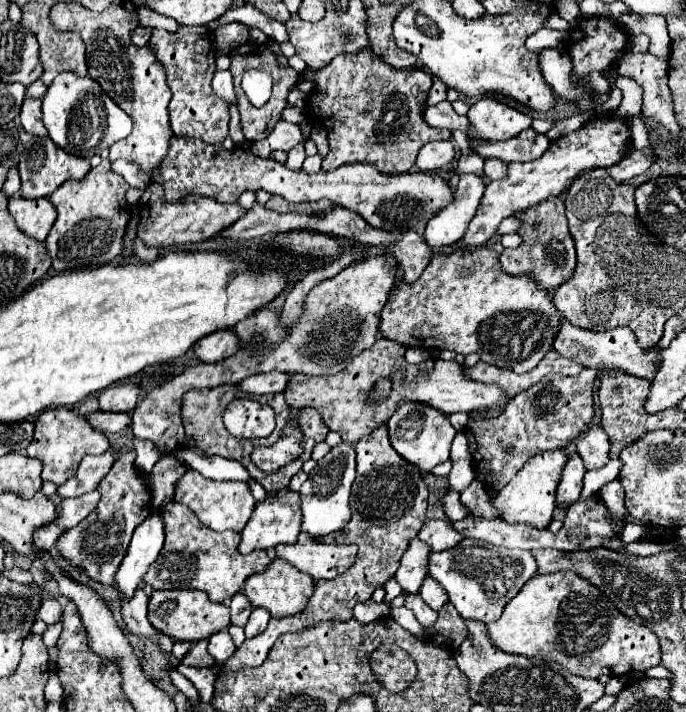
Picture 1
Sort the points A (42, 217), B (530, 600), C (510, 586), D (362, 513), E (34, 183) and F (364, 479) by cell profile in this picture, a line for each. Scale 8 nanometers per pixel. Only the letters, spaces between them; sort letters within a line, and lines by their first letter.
A
B
C
D F
E

